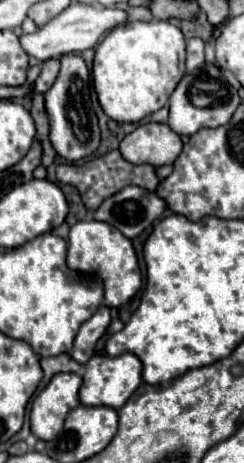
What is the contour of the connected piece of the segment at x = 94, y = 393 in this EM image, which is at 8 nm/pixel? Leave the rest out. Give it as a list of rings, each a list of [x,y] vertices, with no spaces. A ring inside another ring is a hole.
[[[124,353],[118,357],[108,357],[108,355],[94,355],[86,363],[86,373],[84,373],[84,383],[80,387],[80,401],[86,407],[112,407],[120,409],[128,397],[136,391],[136,387],[142,383],[142,363],[134,353]]]

